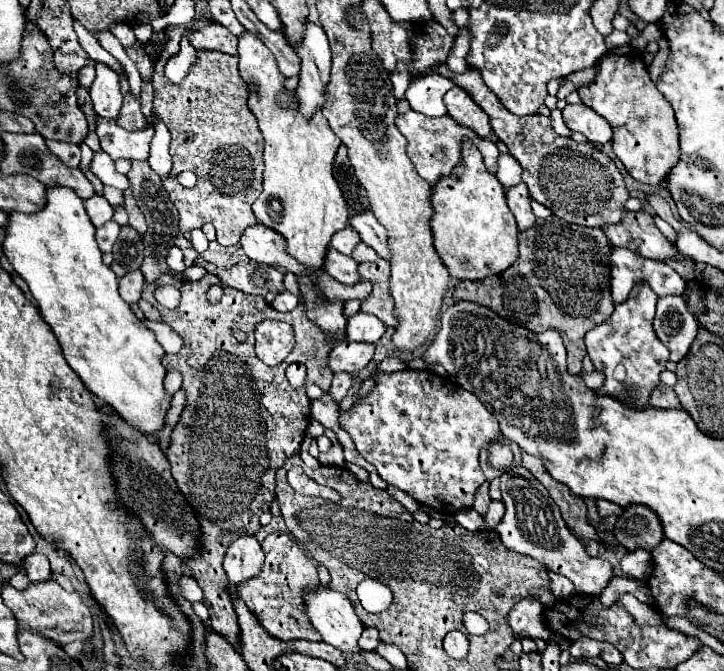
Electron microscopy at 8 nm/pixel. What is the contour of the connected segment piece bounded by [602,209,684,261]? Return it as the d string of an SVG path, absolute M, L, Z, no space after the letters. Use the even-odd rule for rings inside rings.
M644 209L640 213L626 213L626 217L618 225L610 225L602 229L606 237L610 237L612 245L632 249L640 257L664 261L668 257L684 259L684 255L670 243L654 225L652 215Z

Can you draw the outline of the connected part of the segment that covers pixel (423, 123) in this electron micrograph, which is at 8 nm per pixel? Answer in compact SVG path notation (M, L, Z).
M408 111L406 115L398 115L396 117L396 125L398 129L404 133L404 137L408 139L408 157L412 159L416 171L422 175L422 179L426 179L430 185L436 185L442 177L448 177L454 167L462 161L462 141L468 139L472 141L478 151L482 153L484 157L484 163L486 163L486 169L496 175L498 171L498 157L500 157L500 151L496 147L496 143L488 141L488 139L482 139L478 135L474 135L470 129L462 129L458 123L454 123L448 115L442 115L442 117L428 117L424 113L418 113L418 111Z

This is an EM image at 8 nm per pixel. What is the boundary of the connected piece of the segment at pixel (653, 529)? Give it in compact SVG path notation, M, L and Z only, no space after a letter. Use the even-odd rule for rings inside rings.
M630 505L622 511L614 525L614 535L628 551L648 549L652 551L662 543L664 529L658 515L646 505Z

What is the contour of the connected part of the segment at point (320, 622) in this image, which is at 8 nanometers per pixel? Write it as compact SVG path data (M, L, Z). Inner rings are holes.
M318 585L318 589L308 589L308 593L304 593L304 607L324 643L334 645L344 653L360 651L358 637L364 627L344 593Z

